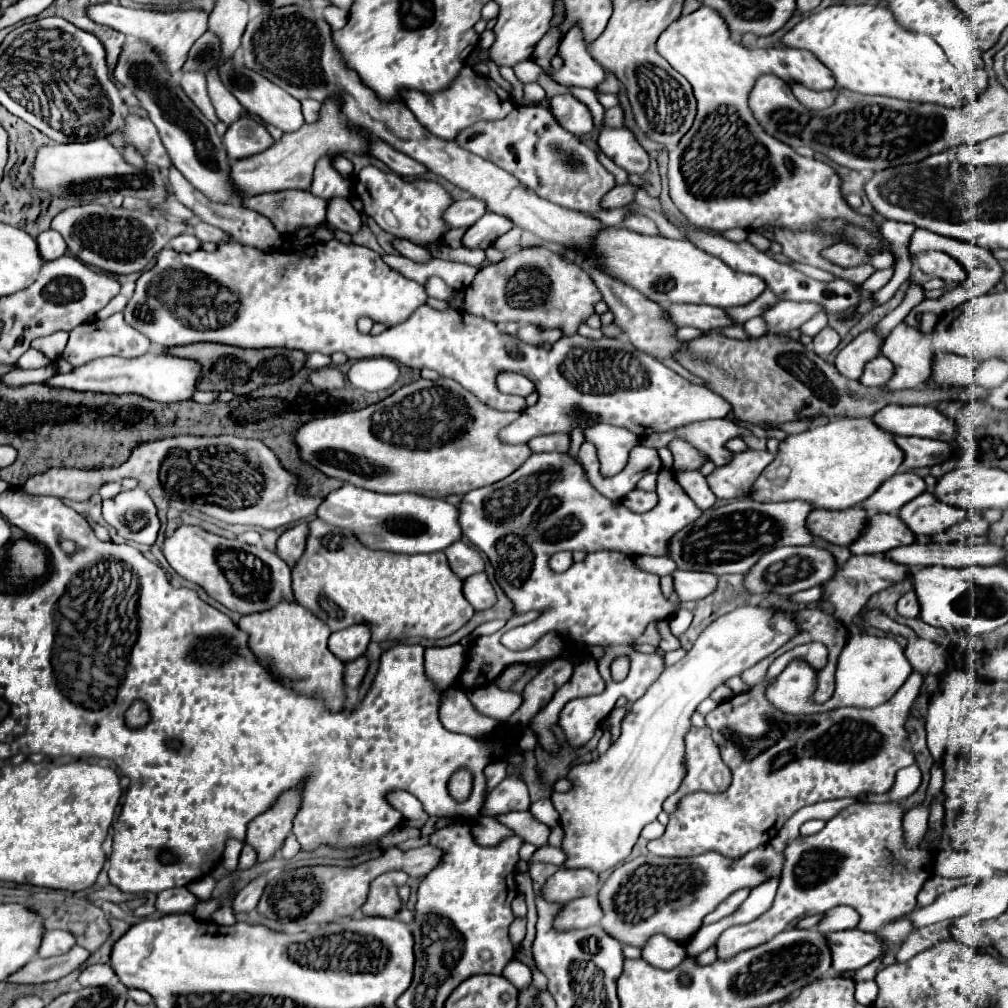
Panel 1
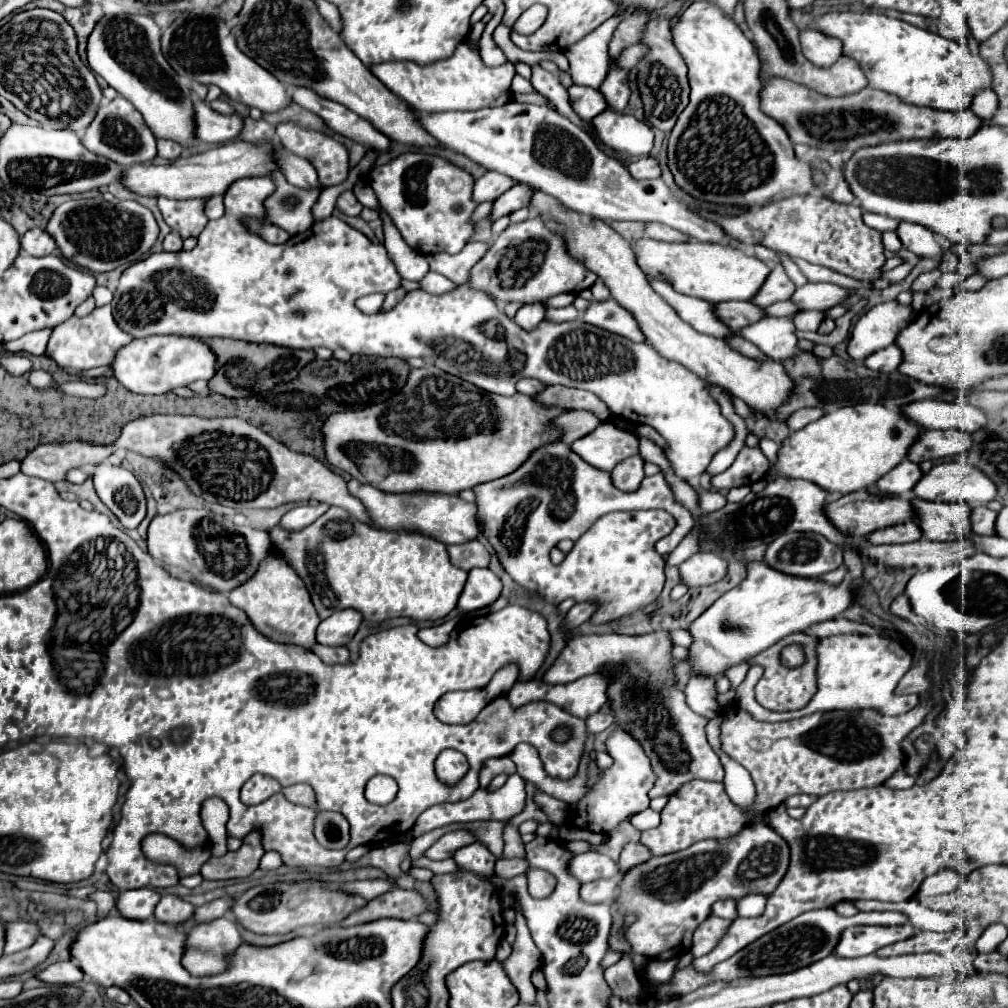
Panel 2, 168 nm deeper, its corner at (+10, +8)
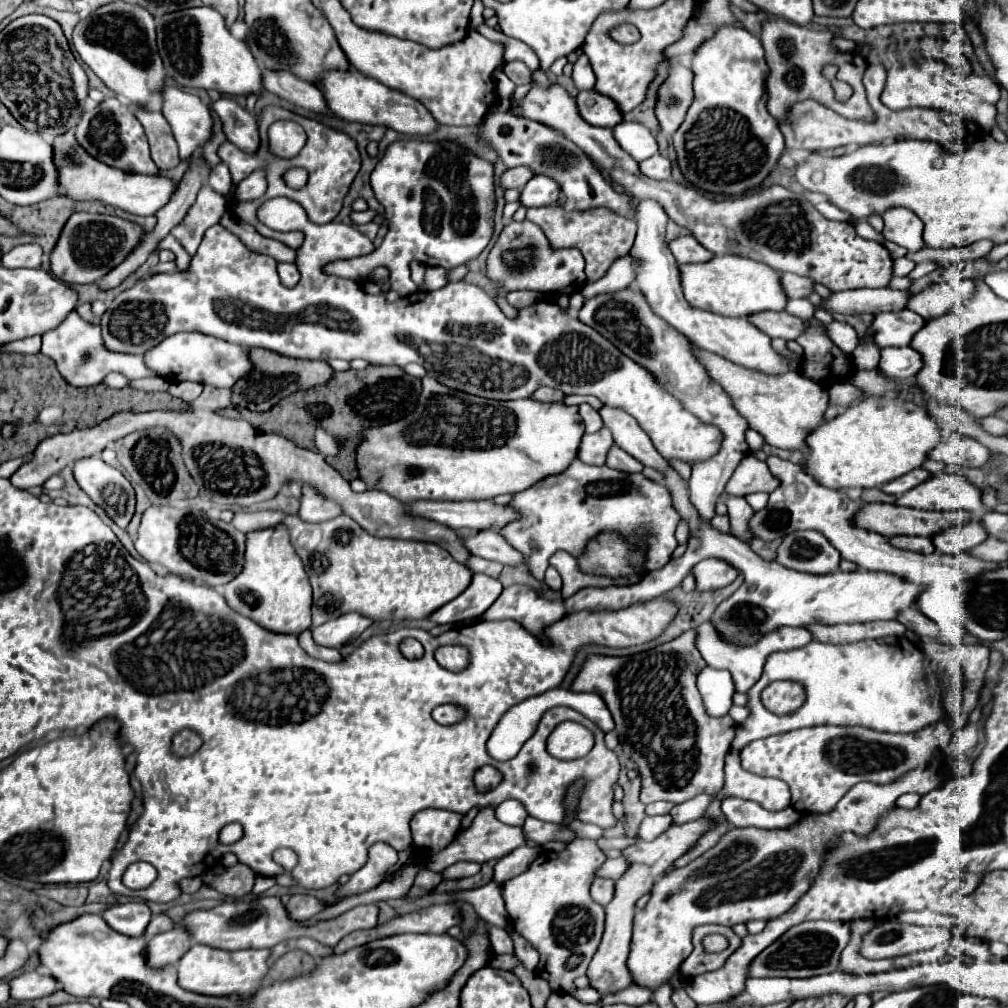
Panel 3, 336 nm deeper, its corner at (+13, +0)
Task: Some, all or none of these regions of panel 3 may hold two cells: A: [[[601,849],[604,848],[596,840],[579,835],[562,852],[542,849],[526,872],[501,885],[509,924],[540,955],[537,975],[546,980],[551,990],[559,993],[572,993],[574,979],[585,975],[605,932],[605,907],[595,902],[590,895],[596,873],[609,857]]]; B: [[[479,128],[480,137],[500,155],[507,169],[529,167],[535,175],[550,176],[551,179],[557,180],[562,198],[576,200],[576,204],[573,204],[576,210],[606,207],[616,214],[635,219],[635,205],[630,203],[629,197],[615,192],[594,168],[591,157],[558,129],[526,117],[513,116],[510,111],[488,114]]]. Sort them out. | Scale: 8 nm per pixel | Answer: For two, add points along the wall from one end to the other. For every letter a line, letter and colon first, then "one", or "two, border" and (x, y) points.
A: one
B: one

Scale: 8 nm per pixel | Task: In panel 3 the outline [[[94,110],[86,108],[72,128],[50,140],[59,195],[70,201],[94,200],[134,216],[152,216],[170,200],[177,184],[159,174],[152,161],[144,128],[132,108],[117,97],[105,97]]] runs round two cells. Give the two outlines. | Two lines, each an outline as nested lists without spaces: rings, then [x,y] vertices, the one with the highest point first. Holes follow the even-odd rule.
[[[105,97],[102,104],[94,104],[94,110],[86,108],[82,115],[76,119],[73,127],[78,143],[89,152],[90,156],[101,160],[108,166],[114,166],[124,172],[144,175],[157,175],[161,171],[152,161],[149,142],[144,128],[132,108],[117,97]]]
[[[74,127],[67,128],[63,134],[50,140],[50,143],[53,149],[54,166],[57,169],[59,195],[70,201],[95,203],[94,200],[98,200],[102,204],[108,204],[112,210],[119,208],[134,216],[147,217],[155,215],[162,206],[165,206],[177,186],[172,179],[161,174],[144,175],[124,172],[95,159],[77,142]]]

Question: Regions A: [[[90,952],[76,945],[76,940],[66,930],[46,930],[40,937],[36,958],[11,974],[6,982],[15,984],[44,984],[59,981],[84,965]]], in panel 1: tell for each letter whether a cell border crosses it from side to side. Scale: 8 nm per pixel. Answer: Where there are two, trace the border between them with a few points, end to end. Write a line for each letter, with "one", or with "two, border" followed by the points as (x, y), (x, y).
A: two, border (76, 945), (58, 955), (36, 957)

